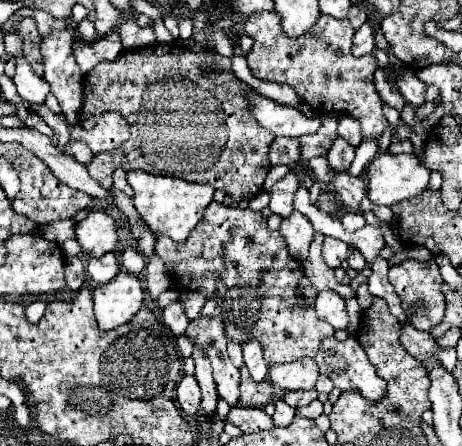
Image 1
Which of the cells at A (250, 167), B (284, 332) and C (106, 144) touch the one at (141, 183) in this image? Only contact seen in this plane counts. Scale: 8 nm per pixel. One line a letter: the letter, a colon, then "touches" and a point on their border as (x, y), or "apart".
A: touches (173, 177)
B: touches (190, 231)
C: apart

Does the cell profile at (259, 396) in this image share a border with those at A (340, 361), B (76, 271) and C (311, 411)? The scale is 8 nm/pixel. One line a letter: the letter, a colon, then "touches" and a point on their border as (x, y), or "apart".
A: apart
B: apart
C: apart

